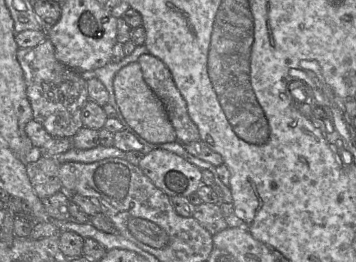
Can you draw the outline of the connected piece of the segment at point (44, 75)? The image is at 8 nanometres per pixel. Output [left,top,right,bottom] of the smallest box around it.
[17,39,89,138]

